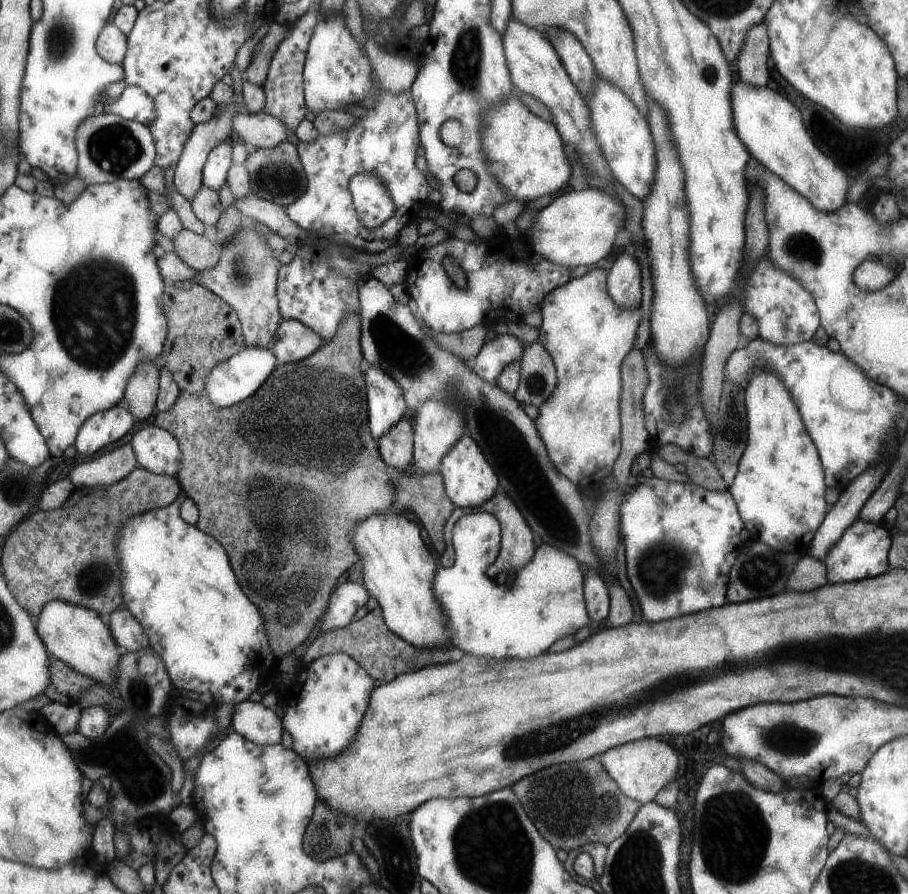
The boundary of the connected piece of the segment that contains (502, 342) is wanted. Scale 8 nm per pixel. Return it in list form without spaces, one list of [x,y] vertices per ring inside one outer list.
[[[498,334],[484,342],[479,354],[471,361],[472,370],[488,383],[496,383],[503,370],[514,361],[521,361],[524,353],[520,339]]]

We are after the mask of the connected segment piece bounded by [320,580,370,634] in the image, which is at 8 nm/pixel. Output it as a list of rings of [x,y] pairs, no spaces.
[[[344,582],[330,596],[326,609],[321,616],[322,630],[320,634],[330,633],[335,629],[345,628],[352,623],[352,618],[360,604],[367,604],[368,590],[356,582]]]

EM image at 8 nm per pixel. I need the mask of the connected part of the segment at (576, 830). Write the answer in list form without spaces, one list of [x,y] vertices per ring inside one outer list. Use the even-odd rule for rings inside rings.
[[[598,757],[541,769],[510,788],[526,806],[529,818],[534,818],[534,824],[538,822],[536,828],[542,830],[542,836],[556,850],[562,848],[568,852],[587,843],[610,846],[626,833],[642,806],[625,796]]]

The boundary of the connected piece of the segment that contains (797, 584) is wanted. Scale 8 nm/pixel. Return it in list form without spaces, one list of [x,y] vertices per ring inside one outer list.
[[[805,554],[793,567],[793,572],[789,575],[785,588],[789,591],[804,590],[804,592],[821,588],[828,583],[826,572],[822,560]]]

